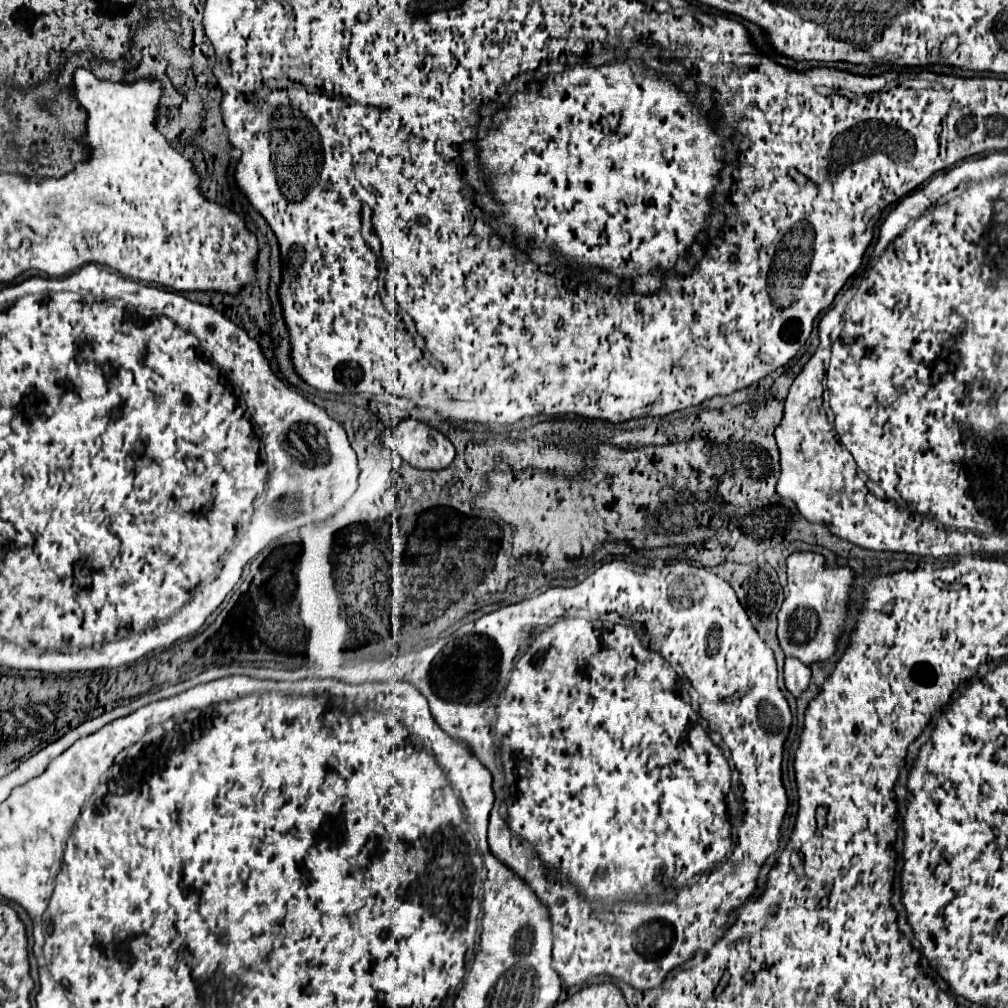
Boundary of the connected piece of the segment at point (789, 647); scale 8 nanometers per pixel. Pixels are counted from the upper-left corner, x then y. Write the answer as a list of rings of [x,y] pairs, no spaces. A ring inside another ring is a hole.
[[[794,553],[788,557],[788,595],[778,611],[778,641],[786,657],[796,657],[810,665],[814,661],[826,661],[836,651],[836,639],[846,623],[848,593],[854,579],[850,567],[826,567],[818,553]]]

